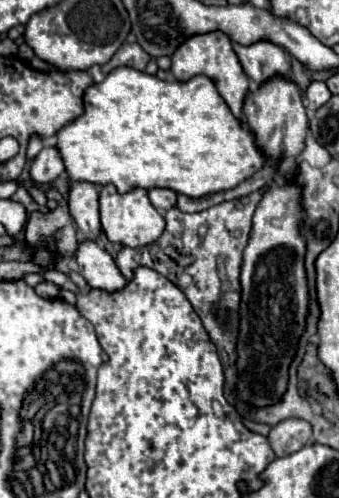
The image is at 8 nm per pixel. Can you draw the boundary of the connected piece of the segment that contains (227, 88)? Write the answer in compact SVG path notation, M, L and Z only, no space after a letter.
M215 30L215 32L207 32L207 34L195 34L191 38L187 38L171 56L171 72L177 80L189 80L191 76L197 74L205 74L211 80L217 82L217 90L221 94L221 98L227 102L227 106L231 108L231 112L235 116L241 116L241 108L243 108L243 98L249 90L249 78L247 74L243 74L243 68L239 64L237 54L231 48L231 40L227 38L227 34Z

